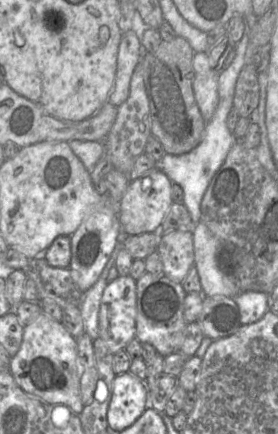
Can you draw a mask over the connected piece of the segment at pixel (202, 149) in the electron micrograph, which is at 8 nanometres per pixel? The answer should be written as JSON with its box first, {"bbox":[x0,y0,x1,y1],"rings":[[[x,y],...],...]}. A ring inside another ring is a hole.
{"bbox":[158,25,250,224],"rings":[[[246,25],[246,31],[236,45],[236,56],[234,60],[218,77],[218,104],[212,118],[206,123],[199,144],[190,152],[182,155],[164,154],[158,163],[158,167],[167,175],[171,182],[179,184],[183,189],[183,204],[188,209],[194,224],[200,221],[200,204],[210,181],[224,163],[230,148],[238,140],[228,129],[226,119],[233,108],[236,81],[245,64],[245,53],[249,41],[250,29]]]}

